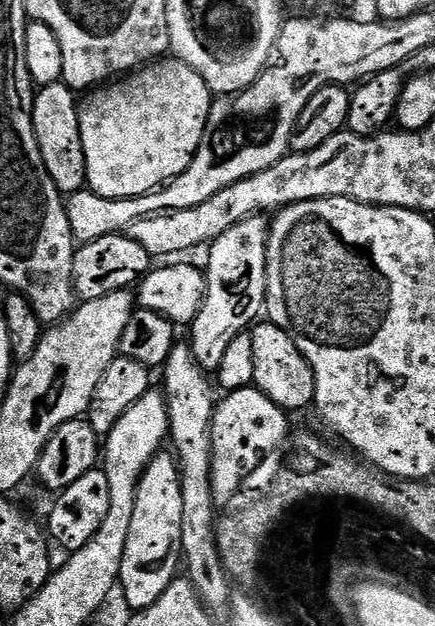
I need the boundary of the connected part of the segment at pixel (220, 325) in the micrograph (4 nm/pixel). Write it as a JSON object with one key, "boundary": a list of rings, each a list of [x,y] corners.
{"boundary":[[[265,214],[261,215],[250,215],[240,223],[240,225],[234,225],[232,229],[228,229],[228,233],[220,233],[220,237],[216,237],[214,242],[209,244],[208,251],[210,251],[210,256],[207,257],[204,274],[206,277],[206,296],[204,301],[200,305],[200,313],[196,313],[194,322],[189,324],[188,331],[190,331],[190,336],[188,336],[188,342],[192,353],[196,357],[196,361],[202,366],[208,373],[217,372],[220,361],[224,361],[224,353],[228,350],[228,345],[232,345],[232,341],[236,341],[236,337],[247,334],[259,322],[260,316],[263,314],[264,308],[266,306],[266,246],[270,240],[270,219],[267,218]]]}

